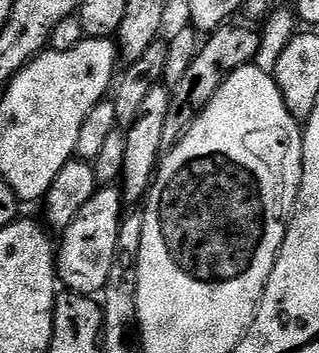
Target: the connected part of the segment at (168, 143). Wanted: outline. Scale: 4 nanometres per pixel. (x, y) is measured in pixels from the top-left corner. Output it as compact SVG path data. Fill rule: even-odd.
M226 23L220 29L214 29L204 38L198 48L191 67L187 67L181 81L172 88L172 105L167 111L167 120L163 123L162 150L168 151L181 142L181 137L195 123L195 119L211 103L211 99L219 91L221 84L237 69L242 69L256 58L261 42L260 32L248 24L233 25Z

